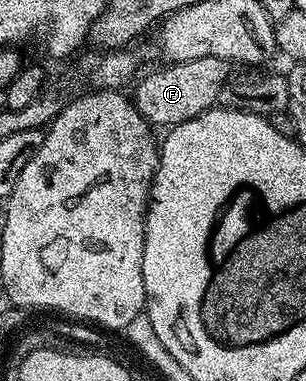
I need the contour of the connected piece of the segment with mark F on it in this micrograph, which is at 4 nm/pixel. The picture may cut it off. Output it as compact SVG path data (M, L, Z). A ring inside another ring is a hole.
M197 57L197 61L162 66L149 72L143 80L140 78L134 84L133 94L133 102L139 112L156 128L170 129L211 110L219 103L219 90L229 79L229 65L217 57Z

